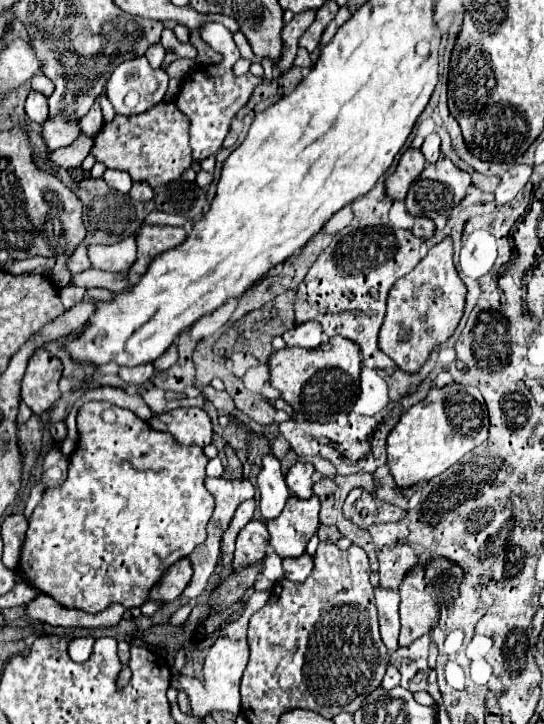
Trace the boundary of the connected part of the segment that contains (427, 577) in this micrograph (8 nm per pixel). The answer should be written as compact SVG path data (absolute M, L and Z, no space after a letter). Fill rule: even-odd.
M435 560L425 568L415 568L413 572L407 574L407 580L401 584L401 634L399 634L399 646L409 646L415 642L419 636L427 634L433 626L433 618L439 614L435 608L437 600L451 600L457 594L459 580L463 578L463 572L457 564L449 560Z

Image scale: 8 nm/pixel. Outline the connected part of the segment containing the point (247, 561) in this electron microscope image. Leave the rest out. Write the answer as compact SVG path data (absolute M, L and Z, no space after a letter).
M251 520L237 536L237 550L233 560L233 570L247 568L251 564L257 564L267 554L267 528L261 520Z

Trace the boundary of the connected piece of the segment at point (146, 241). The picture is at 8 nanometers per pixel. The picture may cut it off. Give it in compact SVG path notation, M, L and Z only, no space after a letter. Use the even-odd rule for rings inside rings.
M143 224L139 228L139 232L137 232L137 262L133 264L129 276L131 278L143 276L143 272L149 266L149 262L157 254L179 246L185 238L187 238L187 232L181 226L151 226L151 224Z

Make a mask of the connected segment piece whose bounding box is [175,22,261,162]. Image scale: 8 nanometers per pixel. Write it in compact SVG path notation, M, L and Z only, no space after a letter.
M211 22L211 24L205 24L199 30L199 34L215 52L218 52L221 56L226 56L226 58L223 58L219 64L205 66L205 68L199 68L199 70L191 72L183 80L181 90L175 98L175 106L189 120L189 146L193 150L193 160L195 162L201 162L207 156L213 156L221 150L223 138L229 132L229 124L231 124L233 116L247 104L249 96L253 94L253 88L261 82L261 78L257 78L253 74L245 74L245 76L235 76L233 74L233 64L241 56L239 56L239 48L233 42L231 30L227 30L219 22Z

